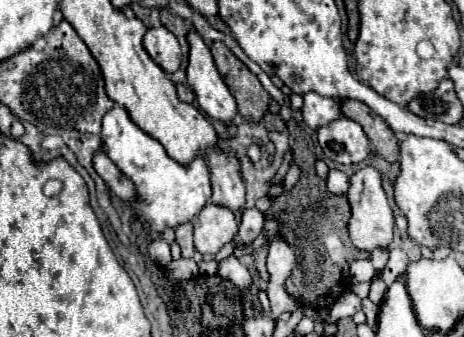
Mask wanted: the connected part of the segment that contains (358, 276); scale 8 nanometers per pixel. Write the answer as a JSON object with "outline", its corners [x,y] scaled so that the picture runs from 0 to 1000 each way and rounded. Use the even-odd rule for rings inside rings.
{"outline":[[[767,772],[754,783],[754,813],[759,813],[759,837],[793,837],[806,819],[806,789],[797,772]]]}

